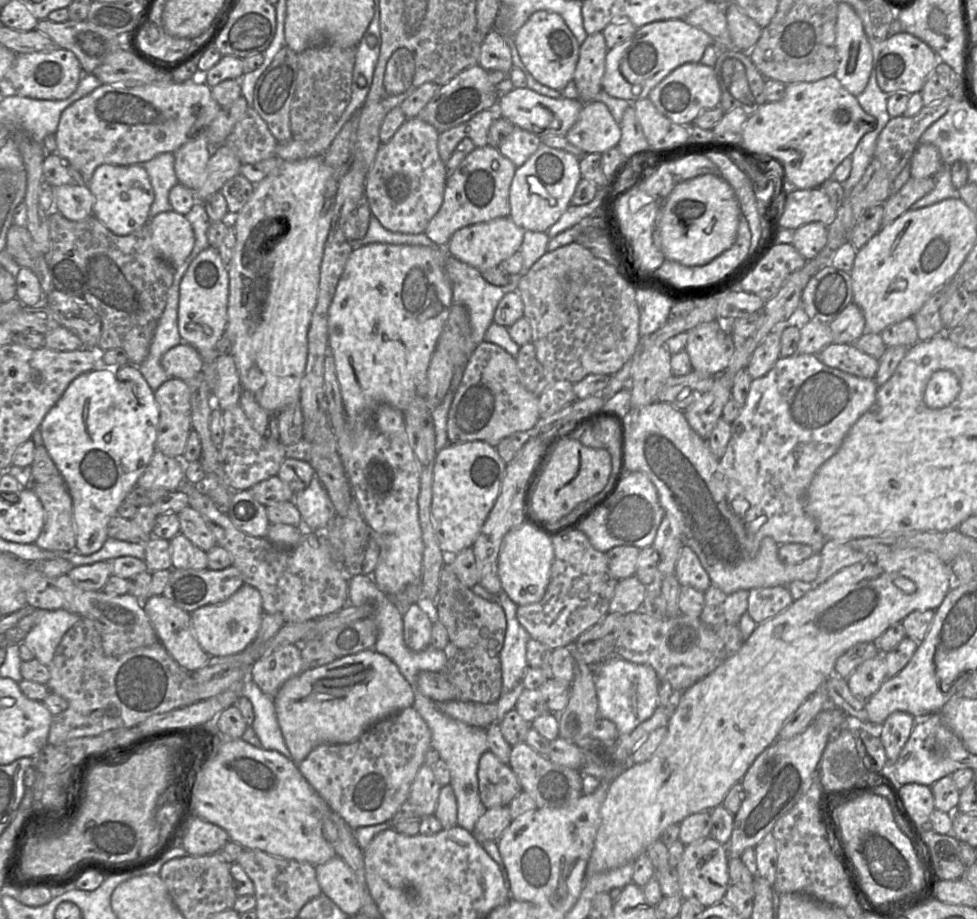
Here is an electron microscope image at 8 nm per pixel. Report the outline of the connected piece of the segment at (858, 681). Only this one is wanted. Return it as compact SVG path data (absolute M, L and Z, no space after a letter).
M878 654L859 665L847 678L850 691L867 700L873 696L887 679L887 664L883 654Z

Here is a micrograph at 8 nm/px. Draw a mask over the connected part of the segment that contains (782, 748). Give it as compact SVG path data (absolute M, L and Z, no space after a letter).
M824 709L802 733L788 740L777 738L773 744L757 756L740 782L743 786L744 799L738 812L734 814L732 833L728 843L724 845L729 857L740 857L746 848L754 848L768 833L772 832L777 820L791 810L807 792L827 743L837 731L845 728L845 717L846 715L841 709Z

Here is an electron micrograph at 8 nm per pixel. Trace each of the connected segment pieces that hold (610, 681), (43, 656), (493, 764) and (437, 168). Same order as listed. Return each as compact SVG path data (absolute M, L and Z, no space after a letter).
M611 656L595 668L594 684L599 718L612 721L619 735L630 734L639 724L649 719L659 706L659 678L650 665L636 664L618 656Z
M65 610L41 611L41 618L26 635L23 643L34 654L34 659L48 666L65 633L81 617Z
M490 749L480 757L477 775L479 796L487 809L508 806L522 791L515 772L508 764L499 760Z
M411 118L387 143L380 145L367 173L364 200L385 229L422 234L439 211L446 186L446 166L438 152L439 134L430 124Z

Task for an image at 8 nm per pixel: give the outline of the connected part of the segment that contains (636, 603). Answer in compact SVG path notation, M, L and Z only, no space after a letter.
M635 576L618 582L609 606L609 612L627 615L640 611L646 597L648 587Z

